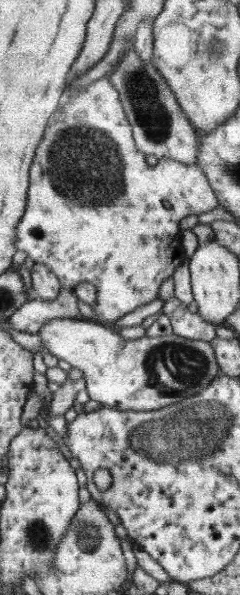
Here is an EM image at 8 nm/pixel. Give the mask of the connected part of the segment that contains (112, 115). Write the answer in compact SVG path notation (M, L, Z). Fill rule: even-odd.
M109 77L99 79L86 88L74 90L71 86L67 88L66 96L60 103L58 112L52 117L50 125L46 128L45 140L41 142L37 150L37 158L33 168L30 168L30 189L28 190L28 205L26 213L18 226L17 247L24 250L34 262L46 264L61 280L63 290L75 290L77 284L82 282L91 283L96 289L96 303L93 306L95 319L100 322L116 323L127 314L158 300L161 283L183 264L183 261L190 259L182 245L181 220L187 216L200 215L204 212L211 212L220 206L218 195L214 187L210 185L210 179L206 171L198 164L188 165L173 159L158 160L154 166L149 166L145 160L145 153L138 149L134 137L134 128L127 116L122 101L122 94L117 87L111 83Z

